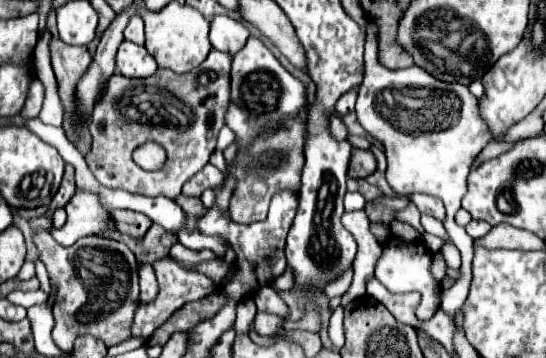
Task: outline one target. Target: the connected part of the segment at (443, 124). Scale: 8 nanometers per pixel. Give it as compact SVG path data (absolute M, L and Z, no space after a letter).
M368 22L364 50L364 82L360 84L360 92L358 92L356 116L358 116L358 122L362 124L362 128L372 138L382 142L386 158L388 158L386 180L394 192L398 192L402 196L410 196L412 192L426 192L426 194L438 196L444 202L444 208L446 208L444 228L448 230L454 246L462 254L462 276L456 280L456 284L452 288L442 290L442 304L440 304L442 310L446 310L448 314L454 316L456 310L464 304L464 300L468 296L470 262L472 262L472 248L474 248L474 240L466 234L466 230L462 226L458 226L454 222L454 214L460 208L460 200L468 192L468 174L472 170L472 158L476 158L486 148L486 144L492 140L492 132L488 130L488 124L480 116L480 100L468 90L468 86L440 82L420 66L410 66L406 70L384 68L377 58L377 30L377 26L372 26L372 22Z

